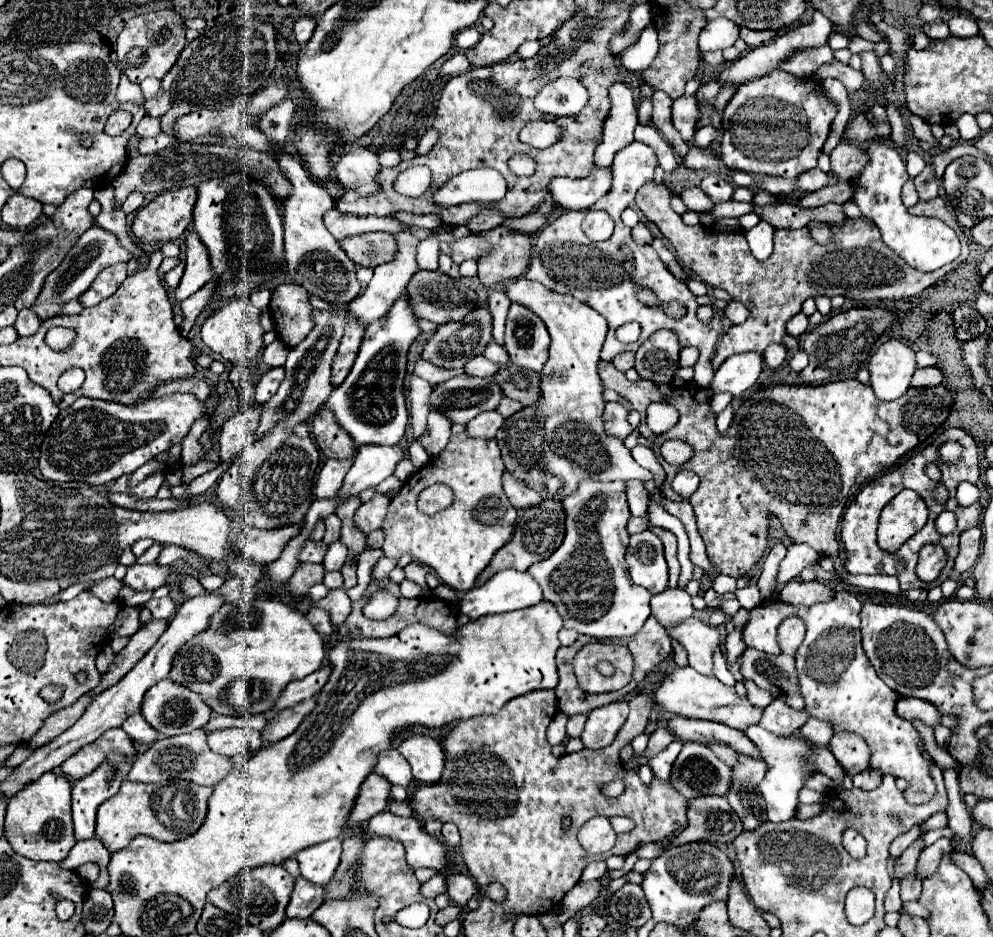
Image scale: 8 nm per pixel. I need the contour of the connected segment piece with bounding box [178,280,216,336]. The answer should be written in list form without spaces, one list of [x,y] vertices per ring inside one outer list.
[[[212,280],[212,282],[208,282],[204,288],[200,288],[196,294],[192,294],[190,298],[186,298],[186,300],[180,304],[182,314],[184,314],[184,320],[182,320],[182,324],[178,326],[178,330],[180,330],[182,336],[188,336],[190,328],[192,328],[194,322],[196,322],[196,318],[200,316],[200,312],[204,310],[204,306],[210,302],[210,296],[212,296],[214,288],[216,288],[216,282]]]

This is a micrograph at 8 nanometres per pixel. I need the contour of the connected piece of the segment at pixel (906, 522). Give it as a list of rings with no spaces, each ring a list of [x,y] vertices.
[[[920,502],[920,508],[898,510],[894,522],[884,522],[884,528],[880,528],[880,548],[886,552],[896,552],[910,536],[924,528],[926,520],[928,508],[924,502]]]

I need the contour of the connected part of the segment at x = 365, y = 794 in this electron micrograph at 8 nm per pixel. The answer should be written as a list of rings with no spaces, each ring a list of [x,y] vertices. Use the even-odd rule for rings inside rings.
[[[376,772],[370,774],[360,788],[360,796],[356,798],[348,826],[362,824],[362,822],[370,820],[372,816],[376,816],[378,812],[386,810],[388,798],[390,798],[390,788],[392,788],[392,784],[384,776],[378,776]]]

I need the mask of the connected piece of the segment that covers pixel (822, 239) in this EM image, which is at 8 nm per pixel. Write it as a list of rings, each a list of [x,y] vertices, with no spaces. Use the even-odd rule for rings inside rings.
[[[810,222],[808,228],[810,228],[812,238],[814,238],[816,244],[826,244],[826,242],[830,240],[830,236],[832,236],[828,224],[822,224],[822,222]]]

